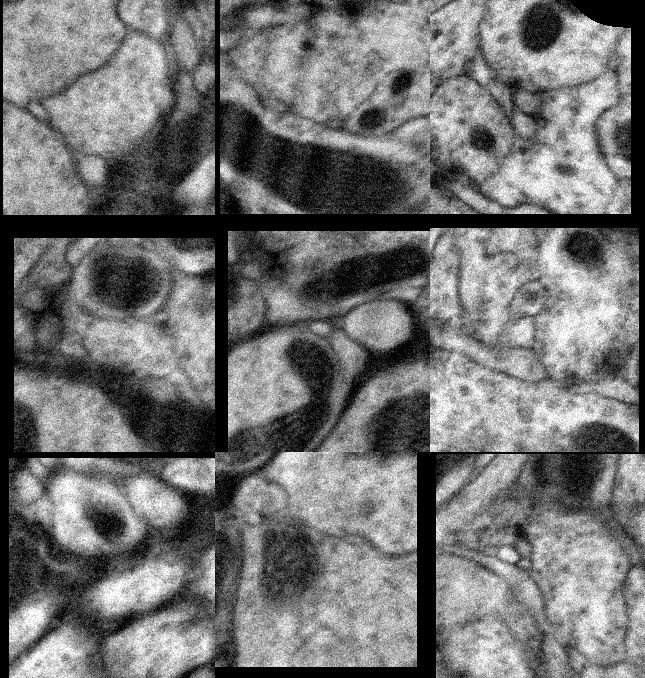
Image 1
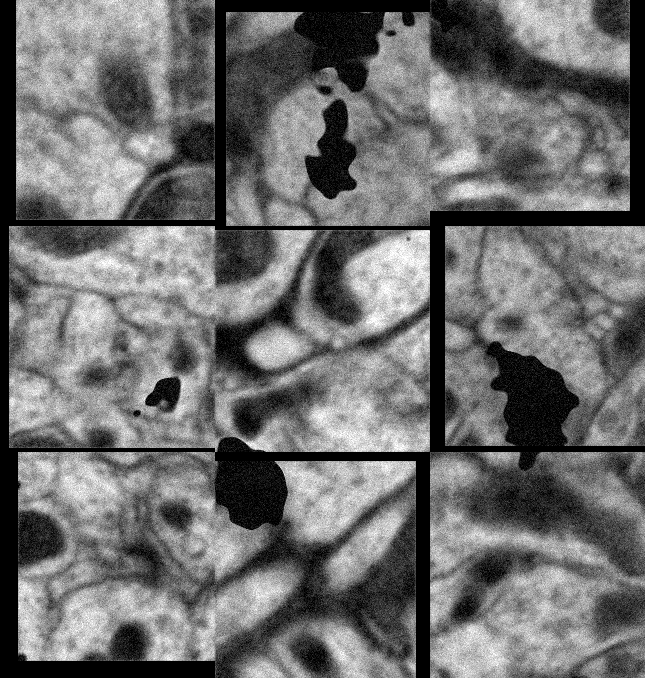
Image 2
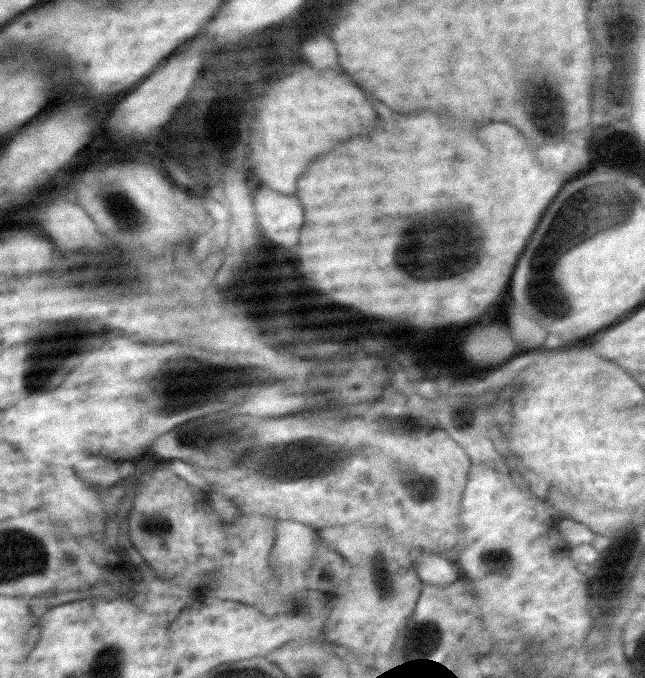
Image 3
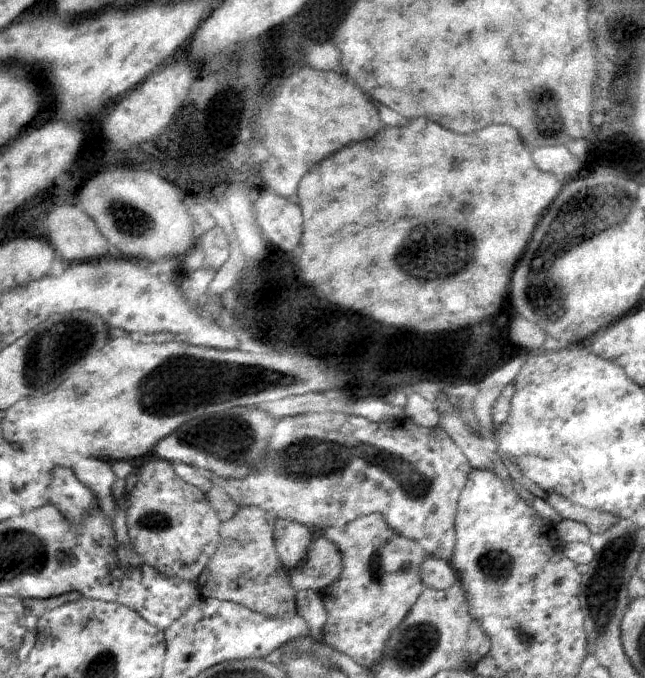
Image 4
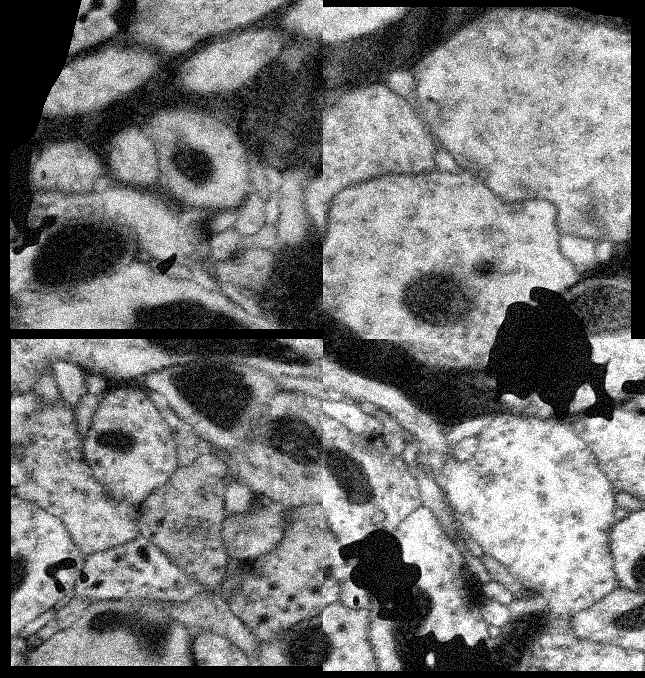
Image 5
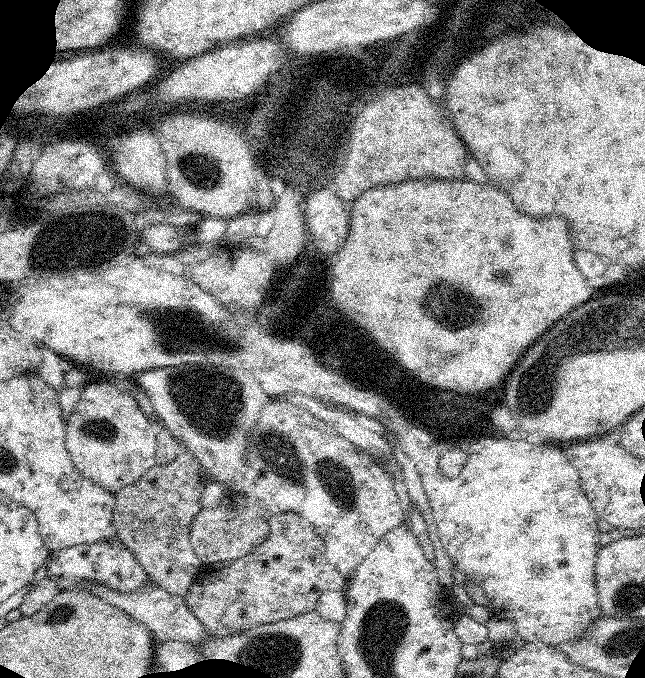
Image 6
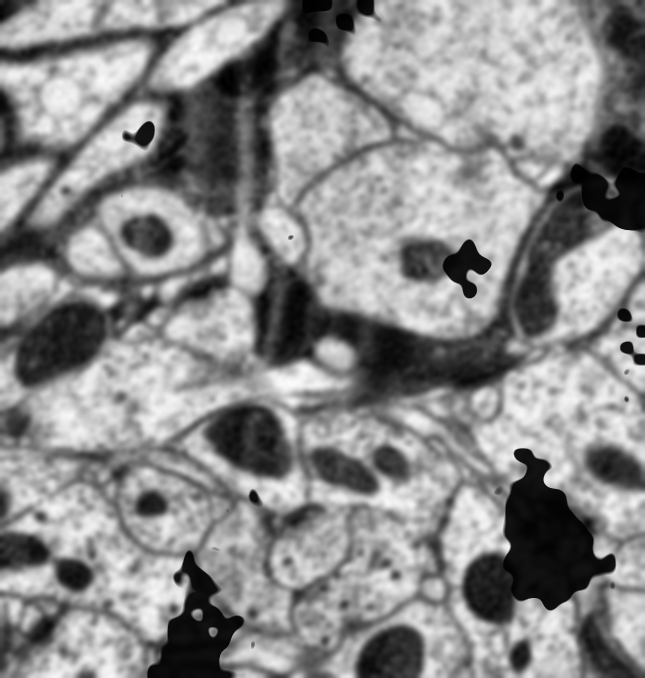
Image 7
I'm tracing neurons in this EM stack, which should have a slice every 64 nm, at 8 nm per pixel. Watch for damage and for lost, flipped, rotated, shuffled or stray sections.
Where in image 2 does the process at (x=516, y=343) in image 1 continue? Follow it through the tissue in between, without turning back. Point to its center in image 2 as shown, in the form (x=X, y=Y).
(x=132, y=342)

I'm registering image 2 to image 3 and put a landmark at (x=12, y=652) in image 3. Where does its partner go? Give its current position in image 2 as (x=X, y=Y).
(x=29, y=634)

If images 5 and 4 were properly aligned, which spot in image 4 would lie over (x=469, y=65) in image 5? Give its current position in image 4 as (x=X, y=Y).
(x=385, y=22)

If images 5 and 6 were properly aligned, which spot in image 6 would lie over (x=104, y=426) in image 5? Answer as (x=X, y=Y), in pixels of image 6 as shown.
(x=86, y=420)

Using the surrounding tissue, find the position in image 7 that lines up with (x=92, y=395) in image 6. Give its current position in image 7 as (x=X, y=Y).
(x=132, y=481)

